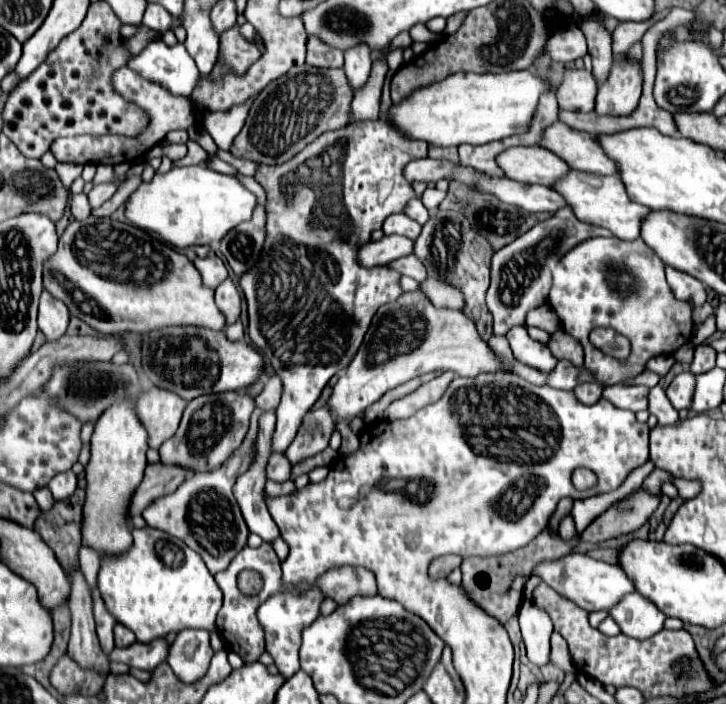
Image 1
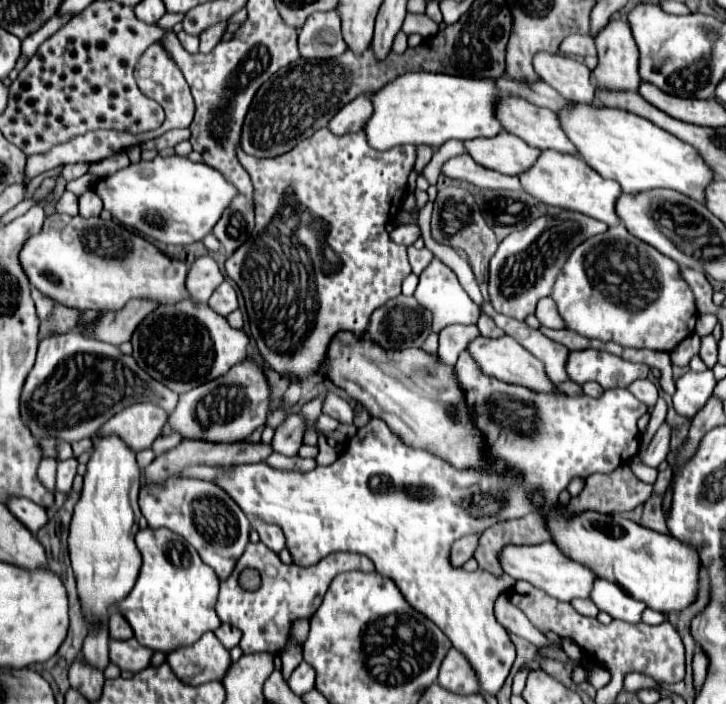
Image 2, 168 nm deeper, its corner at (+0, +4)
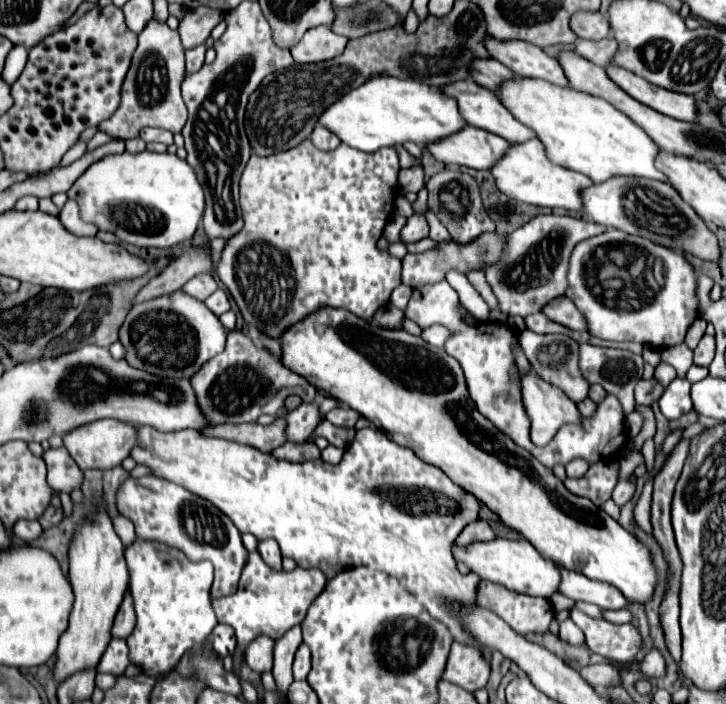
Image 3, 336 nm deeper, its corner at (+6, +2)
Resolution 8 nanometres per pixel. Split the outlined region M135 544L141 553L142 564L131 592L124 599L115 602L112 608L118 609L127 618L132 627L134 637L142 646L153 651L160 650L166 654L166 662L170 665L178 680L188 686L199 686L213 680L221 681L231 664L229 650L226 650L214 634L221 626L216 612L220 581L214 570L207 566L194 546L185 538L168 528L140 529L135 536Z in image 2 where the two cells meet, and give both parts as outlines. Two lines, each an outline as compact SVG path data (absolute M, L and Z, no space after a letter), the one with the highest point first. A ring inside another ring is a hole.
M168 528L140 529L135 536L135 544L141 553L142 564L131 592L124 599L115 602L112 608L118 609L127 618L132 627L134 637L142 646L153 651L160 650L166 655L172 650L197 642L205 632L216 630L221 626L216 612L220 581L214 570L207 566L194 546L185 538Z
M208 631L197 642L169 652L166 662L183 684L199 686L213 680L221 681L231 664L231 657L214 632Z

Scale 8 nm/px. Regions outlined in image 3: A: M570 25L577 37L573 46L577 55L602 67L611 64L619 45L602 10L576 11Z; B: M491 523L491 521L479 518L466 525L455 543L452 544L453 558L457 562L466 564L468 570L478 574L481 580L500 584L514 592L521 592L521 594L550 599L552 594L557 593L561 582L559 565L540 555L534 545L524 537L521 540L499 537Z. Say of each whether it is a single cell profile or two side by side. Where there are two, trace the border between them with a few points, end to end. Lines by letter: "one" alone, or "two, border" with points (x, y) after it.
A: two, border (611, 35), (600, 39), (577, 39)
B: two, border (498, 538), (476, 541), (462, 546), (455, 543)

